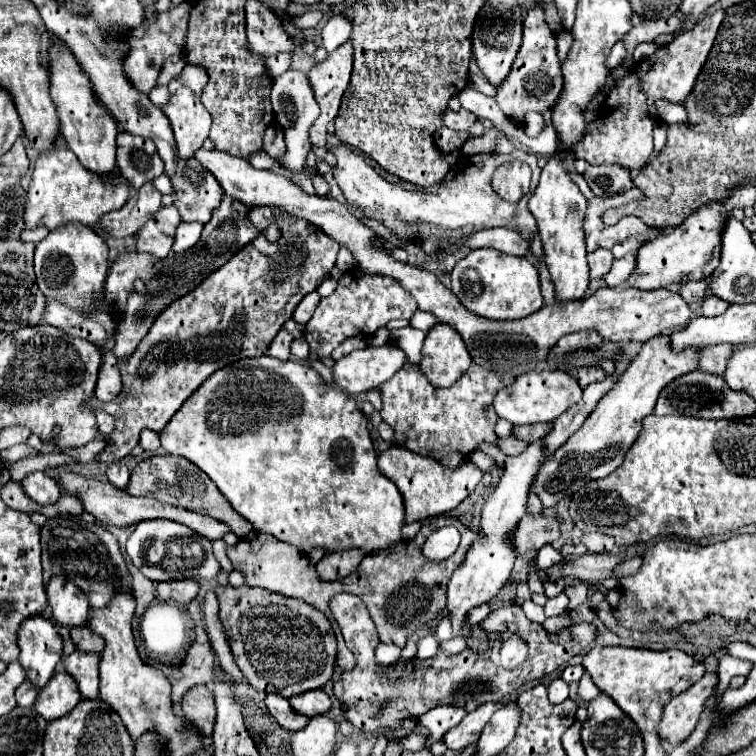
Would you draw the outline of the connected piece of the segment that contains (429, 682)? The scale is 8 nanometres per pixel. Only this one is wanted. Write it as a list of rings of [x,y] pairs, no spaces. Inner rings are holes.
[[[518,605],[490,611],[480,627],[490,641],[484,653],[474,653],[466,647],[458,655],[448,655],[438,649],[430,659],[398,659],[386,667],[378,665],[374,657],[360,657],[352,671],[342,673],[340,679],[334,681],[334,695],[348,703],[344,717],[364,733],[374,733],[382,729],[398,731],[402,729],[404,719],[420,717],[436,705],[454,705],[474,711],[488,701],[512,699],[520,685],[550,675],[576,655],[564,653],[564,631],[552,635],[546,633],[540,623],[528,621]]]

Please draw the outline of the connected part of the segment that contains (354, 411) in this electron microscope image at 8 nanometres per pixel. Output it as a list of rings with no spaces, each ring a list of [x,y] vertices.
[[[264,355],[258,359],[240,359],[232,365],[218,369],[216,373],[212,373],[212,377],[208,377],[200,385],[200,389],[196,389],[194,395],[190,395],[188,401],[184,401],[182,409],[178,409],[178,413],[174,413],[174,417],[168,421],[166,429],[160,431],[160,443],[166,453],[182,455],[188,461],[192,461],[194,465],[198,465],[216,483],[216,487],[230,501],[230,505],[254,525],[256,531],[270,533],[270,535],[278,537],[280,541],[286,541],[286,543],[294,545],[296,549],[302,549],[302,553],[308,553],[312,547],[324,547],[328,553],[352,549],[352,547],[364,549],[366,553],[374,553],[378,549],[384,549],[384,547],[390,547],[390,545],[402,541],[400,529],[404,527],[404,501],[402,501],[398,487],[390,479],[386,479],[380,473],[380,469],[376,467],[376,453],[372,447],[368,421],[366,421],[364,413],[360,411],[360,407],[356,405],[356,401],[350,393],[344,393],[342,389],[324,383],[324,379],[308,363],[298,363],[292,359],[280,361],[270,355]]]

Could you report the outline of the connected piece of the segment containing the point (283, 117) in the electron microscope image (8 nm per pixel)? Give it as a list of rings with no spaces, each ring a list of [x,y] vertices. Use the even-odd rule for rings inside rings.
[[[288,69],[280,77],[274,77],[270,101],[272,101],[272,107],[276,111],[276,119],[284,129],[284,137],[286,137],[286,145],[288,145],[288,151],[282,157],[280,163],[286,169],[300,171],[306,165],[306,155],[312,149],[312,145],[308,141],[308,129],[310,129],[312,121],[320,115],[320,107],[318,107],[318,103],[314,99],[314,91],[312,91],[312,85],[308,81],[308,75],[302,73],[302,71]]]

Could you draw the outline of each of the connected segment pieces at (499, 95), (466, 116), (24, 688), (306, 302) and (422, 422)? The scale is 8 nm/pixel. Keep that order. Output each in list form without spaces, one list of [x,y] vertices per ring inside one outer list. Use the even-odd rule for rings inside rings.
[[[532,9],[524,17],[522,25],[522,43],[516,53],[514,65],[508,73],[508,77],[496,87],[496,101],[500,109],[506,113],[506,117],[520,125],[526,113],[546,113],[554,101],[558,99],[562,91],[562,71],[560,71],[560,59],[556,55],[556,39],[546,21],[542,21],[542,9]]]
[[[446,109],[446,113],[444,113],[444,125],[450,127],[450,129],[468,131],[474,123],[476,123],[476,115],[470,113],[470,111],[466,111],[466,109],[460,109],[458,113]]]
[[[24,681],[18,689],[16,689],[16,703],[20,707],[32,707],[36,703],[38,697],[38,689],[34,689],[28,681]]]
[[[308,293],[308,295],[298,303],[298,309],[294,311],[292,319],[294,319],[296,323],[306,325],[306,323],[310,321],[310,317],[312,317],[314,309],[318,307],[318,301],[320,301],[320,295],[318,295],[318,293]]]
[[[406,363],[392,379],[382,383],[382,419],[396,431],[394,445],[402,445],[414,453],[440,459],[446,467],[458,467],[476,449],[480,441],[496,443],[494,425],[498,415],[494,413],[492,399],[498,389],[508,385],[498,379],[498,373],[490,373],[480,365],[472,365],[462,379],[448,389],[432,387],[424,373]]]

